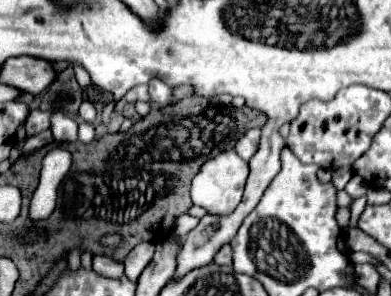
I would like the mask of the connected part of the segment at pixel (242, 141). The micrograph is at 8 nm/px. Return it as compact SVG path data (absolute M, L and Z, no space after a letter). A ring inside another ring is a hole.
M254 127L254 129L248 129L236 143L236 151L240 153L240 157L244 159L250 159L256 151L258 151L258 141L260 141L260 129Z

